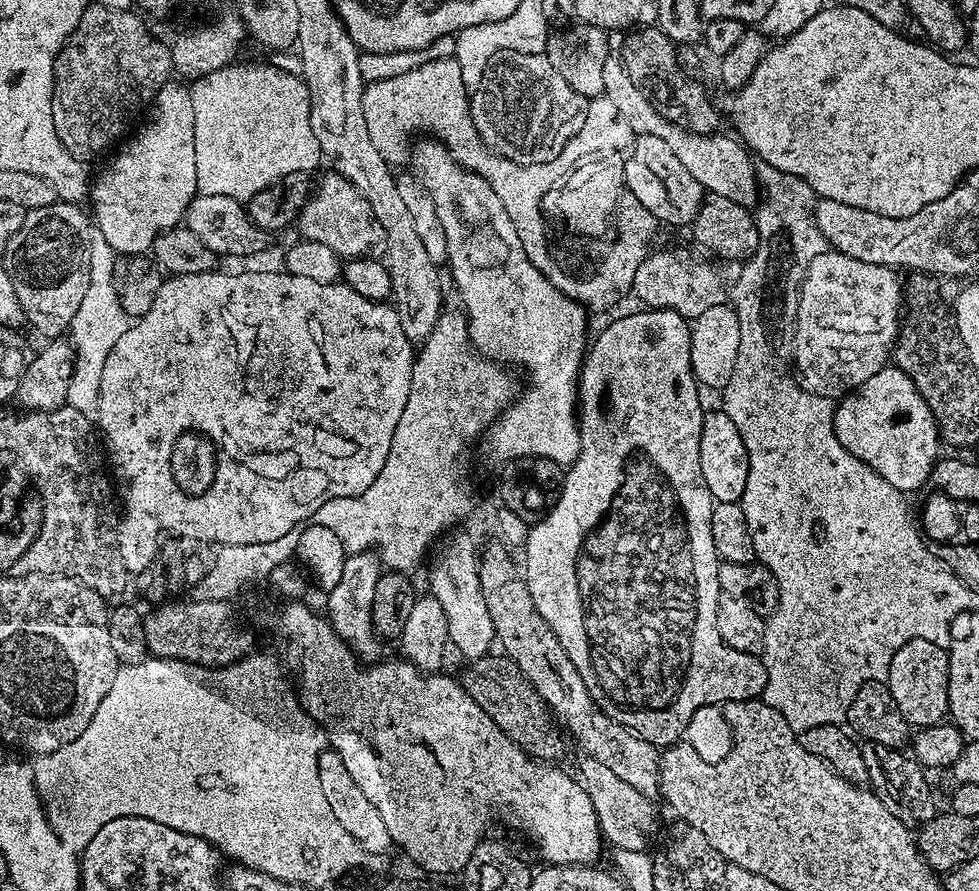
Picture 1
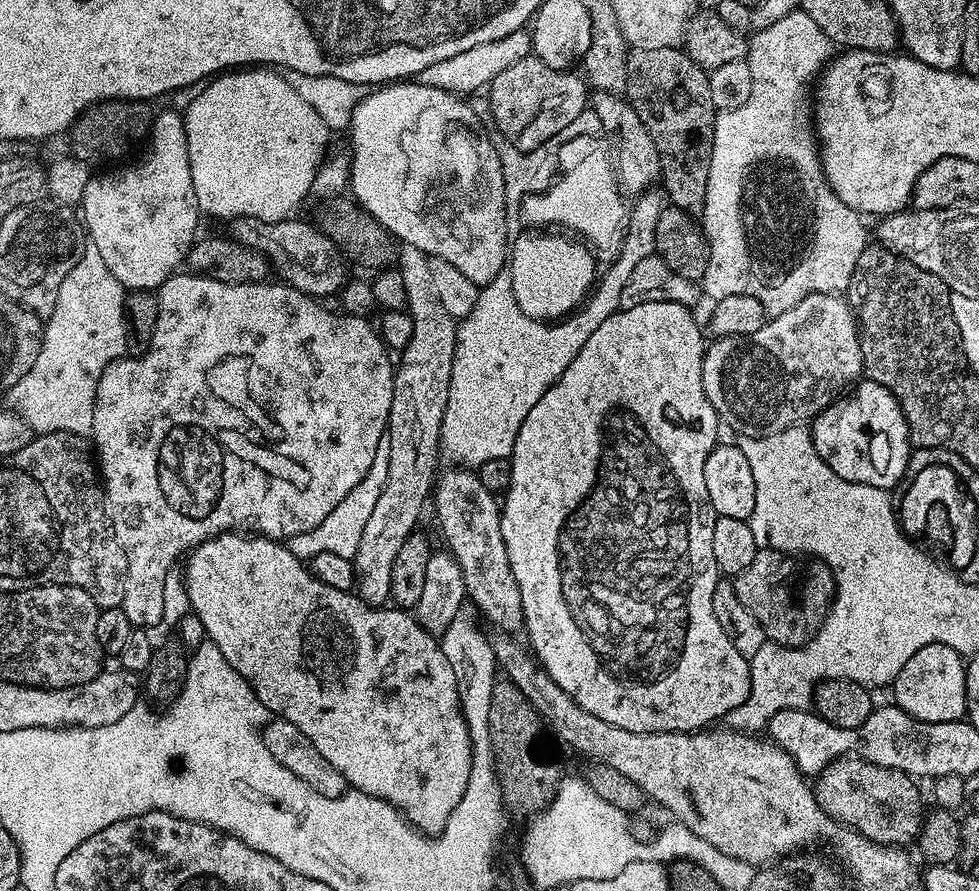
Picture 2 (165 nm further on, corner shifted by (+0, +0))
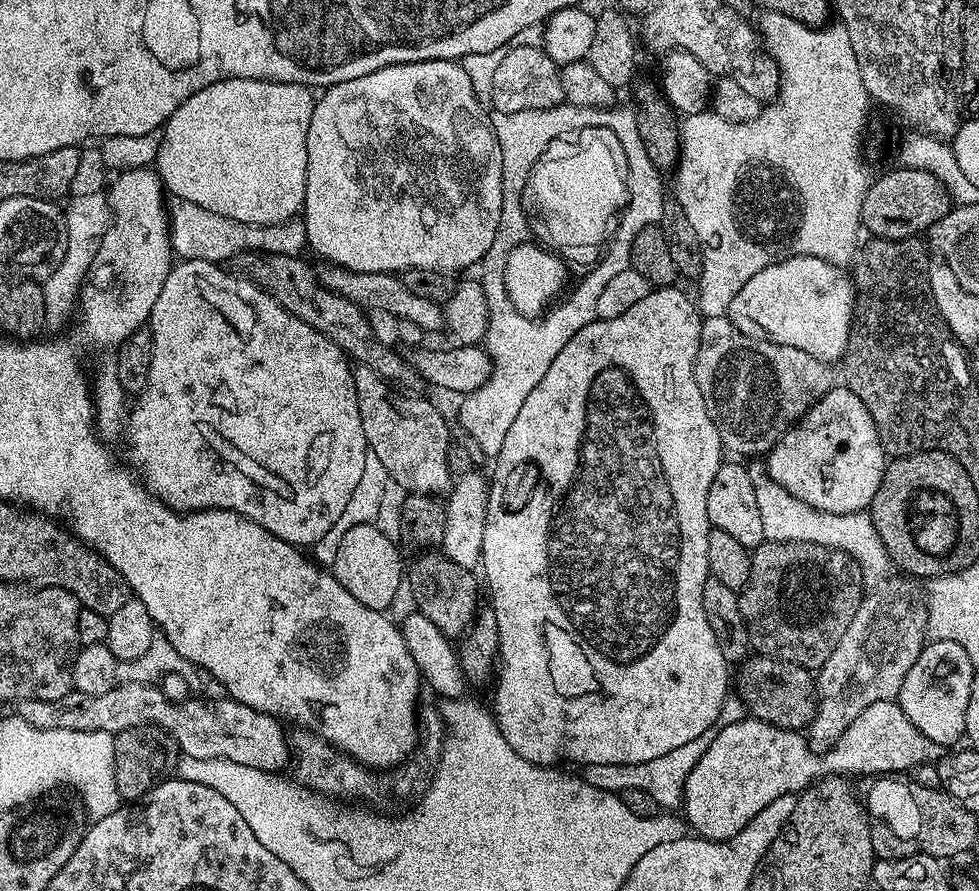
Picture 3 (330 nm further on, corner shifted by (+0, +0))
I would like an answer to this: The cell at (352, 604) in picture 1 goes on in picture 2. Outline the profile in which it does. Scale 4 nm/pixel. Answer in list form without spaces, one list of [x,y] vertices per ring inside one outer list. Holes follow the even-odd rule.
[[[404,244],[398,252],[398,271],[402,278],[402,286],[406,288],[406,313],[413,323],[409,342],[399,353],[398,363],[392,378],[392,397],[388,411],[388,430],[386,433],[386,451],[388,453],[388,473],[386,482],[378,494],[378,502],[374,502],[374,510],[366,527],[362,529],[362,538],[358,542],[358,550],[354,557],[356,569],[355,591],[360,599],[373,606],[384,606],[390,600],[390,573],[394,570],[394,558],[406,538],[417,531],[420,515],[424,512],[424,503],[429,503],[430,493],[437,479],[436,463],[442,460],[440,447],[440,431],[442,418],[446,414],[446,402],[450,394],[450,374],[456,349],[456,329],[458,321],[446,309],[438,298],[436,287],[432,283],[428,257],[414,246]]]

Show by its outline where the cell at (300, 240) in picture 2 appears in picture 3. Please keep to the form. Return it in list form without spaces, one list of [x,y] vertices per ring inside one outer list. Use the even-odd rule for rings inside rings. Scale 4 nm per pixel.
[[[325,263],[319,269],[320,283],[324,284],[332,292],[342,294],[350,302],[354,302],[365,310],[377,308],[387,310],[394,314],[400,321],[414,322],[426,334],[432,334],[439,328],[445,327],[444,309],[439,304],[430,302],[430,298],[421,298],[411,290],[406,290],[403,279],[391,272],[355,272],[349,268],[339,268],[336,264]]]

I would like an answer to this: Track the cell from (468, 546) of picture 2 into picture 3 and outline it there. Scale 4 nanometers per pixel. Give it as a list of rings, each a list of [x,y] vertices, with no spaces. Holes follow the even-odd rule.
[[[360,366],[354,375],[366,442],[375,461],[385,468],[391,483],[405,488],[403,491],[408,494],[417,492],[439,497],[447,493],[454,484],[454,477],[448,465],[450,439],[443,414],[430,401],[397,390],[374,370]]]

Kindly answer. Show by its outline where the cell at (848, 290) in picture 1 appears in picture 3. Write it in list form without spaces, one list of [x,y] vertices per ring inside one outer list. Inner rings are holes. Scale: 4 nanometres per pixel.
[[[727,315],[703,317],[700,325],[700,345],[696,355],[698,390],[702,390],[706,410],[716,423],[721,445],[740,456],[768,453],[780,441],[780,435],[802,419],[809,408],[833,387],[834,380],[828,368],[825,361],[815,360],[801,348],[776,344],[770,339],[755,340],[744,336],[742,330],[732,325]]]

